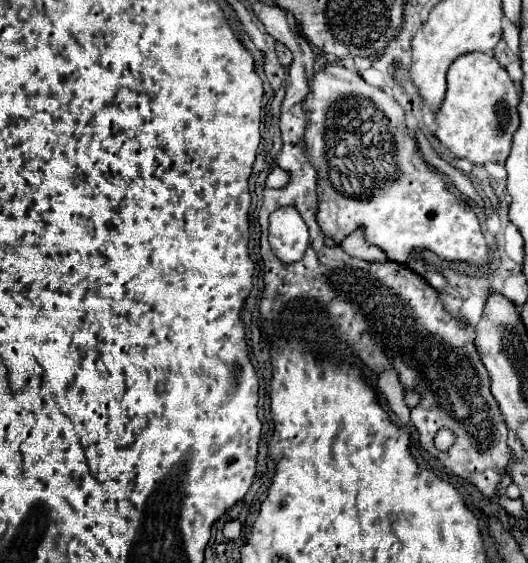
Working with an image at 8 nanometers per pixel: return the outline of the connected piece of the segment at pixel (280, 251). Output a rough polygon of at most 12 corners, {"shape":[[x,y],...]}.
{"shape":[[294,207],[269,217],[269,243],[282,263],[308,249],[308,227]]}

